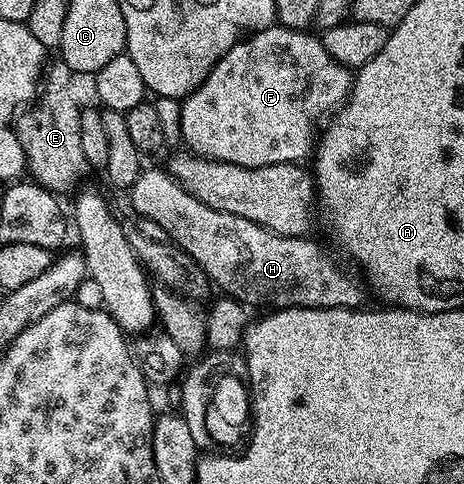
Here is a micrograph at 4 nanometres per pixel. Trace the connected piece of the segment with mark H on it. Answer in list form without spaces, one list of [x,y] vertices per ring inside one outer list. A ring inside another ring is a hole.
[[[142,168],[139,176],[129,186],[127,196],[138,218],[146,217],[159,223],[159,227],[163,227],[163,231],[166,232],[168,240],[187,253],[190,259],[205,272],[210,282],[216,288],[217,285],[221,288],[220,292],[224,296],[232,297],[246,307],[269,305],[265,307],[276,311],[355,309],[366,304],[366,286],[362,278],[352,277],[327,250],[320,249],[315,242],[305,237],[284,237],[267,231],[267,227],[259,227],[259,223],[251,223],[251,219],[243,219],[239,215],[227,215],[223,211],[215,211],[215,207],[207,207],[207,203],[199,203],[199,199],[192,197],[164,168]]]

